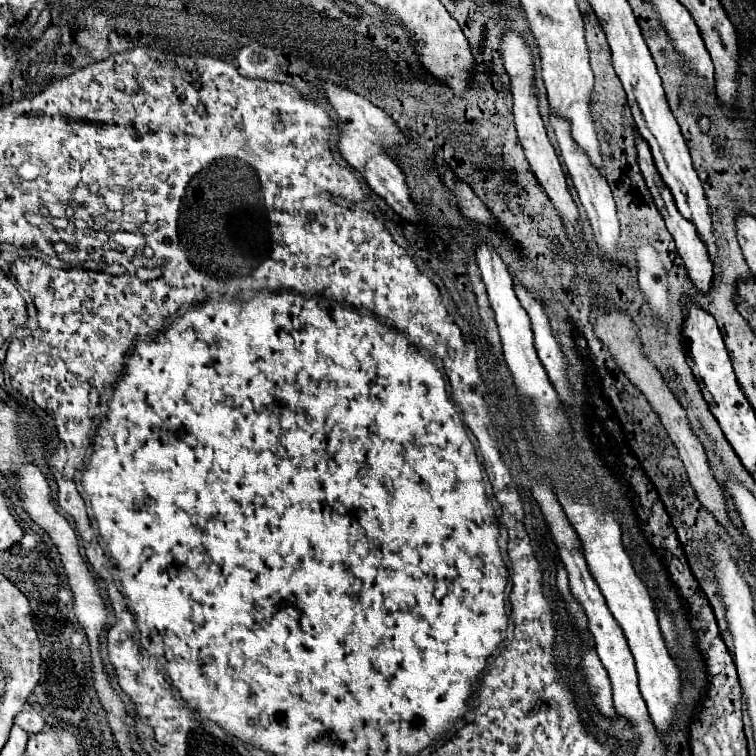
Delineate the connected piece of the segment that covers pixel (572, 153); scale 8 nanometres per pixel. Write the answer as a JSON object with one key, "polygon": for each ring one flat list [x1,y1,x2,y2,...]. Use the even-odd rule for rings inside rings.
{"polygon":[[552,114,550,116,550,122,554,126,554,132,556,132,556,138,558,138,558,144,560,144,560,152,562,152,562,158,564,158,564,164,572,176,572,182,574,182,574,188,578,192,578,198,588,214,588,220,592,224,592,232,594,232,594,240,598,244,598,248,602,252,608,252,608,260,612,260,614,252,618,252,618,240,620,240,620,222,618,222,618,216,616,216,616,204,612,200,612,192,610,192,610,186,606,182,606,178,600,176,600,172,590,164,588,156,584,152,580,152,580,148,572,142,570,138,570,124,566,120,562,120,560,116]]}

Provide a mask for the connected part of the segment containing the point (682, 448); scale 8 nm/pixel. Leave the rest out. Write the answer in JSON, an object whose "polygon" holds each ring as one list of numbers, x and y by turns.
{"polygon":[[596,308,594,314,590,314,590,322,594,324,594,330,596,330,598,338,604,342,604,346,608,346,612,358,620,364,622,372,634,382,636,388,640,388,640,392,642,392,642,394,648,398,648,402,652,404,654,412,658,412,662,424,666,426,666,430,668,430,668,434,670,434,672,442,676,444,676,448,678,448,678,452,680,452,680,458,682,458,682,462,684,462,684,466,686,466,690,484,694,486,700,504,702,504,704,508,708,508,708,510,716,516,716,520,718,520,720,524,726,526,726,530,732,534,734,542,736,542,740,548,748,546,750,540,748,540,746,536,740,536,740,534,738,534,738,530,732,526,732,522,730,522,730,518,728,518,728,514,726,514,724,494,722,494,720,486,716,484,716,480,714,480,714,476,712,476,712,472,710,472,710,466,708,466,708,460,706,460,706,454,704,454,704,448,702,448,700,440,698,440,698,438,694,436,694,432,690,430,690,424,688,424,688,418,686,418,686,410,684,410,684,408,680,406,680,402,672,396,670,388,668,388,666,382,662,380,662,376,660,376,660,372,656,370,656,366,652,364,652,360,648,360,648,358,642,356,642,352,640,352,640,340,638,340,638,334,636,334,636,328,634,328,632,320,630,320,628,316,618,314,618,312,604,312,604,310,598,310,598,308]]}

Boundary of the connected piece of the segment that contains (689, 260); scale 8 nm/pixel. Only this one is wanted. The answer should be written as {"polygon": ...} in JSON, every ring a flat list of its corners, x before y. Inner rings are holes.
{"polygon":[[636,136,636,148,638,148,638,164,640,164,640,170,644,174,644,180,646,180,646,186,650,188,650,194,660,210,660,214,664,216,664,222,666,222,666,228,668,232,674,236,676,240,676,250,678,250,678,256,682,258,682,264,686,266,686,272,688,272,688,278,690,282,700,290,700,292,710,292,710,280,712,280,712,262,708,258,708,252,706,252,706,246,702,244,700,236,696,234,696,228,694,224,686,222,686,218,678,212,676,204,674,204,674,198,670,196,668,188,662,184,662,178,658,176,658,170,654,168,654,162,652,162,652,156,650,156,650,148,646,144,646,140,640,140,640,136]]}

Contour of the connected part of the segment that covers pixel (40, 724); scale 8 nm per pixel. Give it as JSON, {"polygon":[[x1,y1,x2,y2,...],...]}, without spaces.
{"polygon":[[26,704,24,710,16,716,14,722,16,722,20,728,24,728,26,732,30,732,30,734,40,732,40,730,46,726,44,716,42,716,42,714,32,706,32,704]]}

